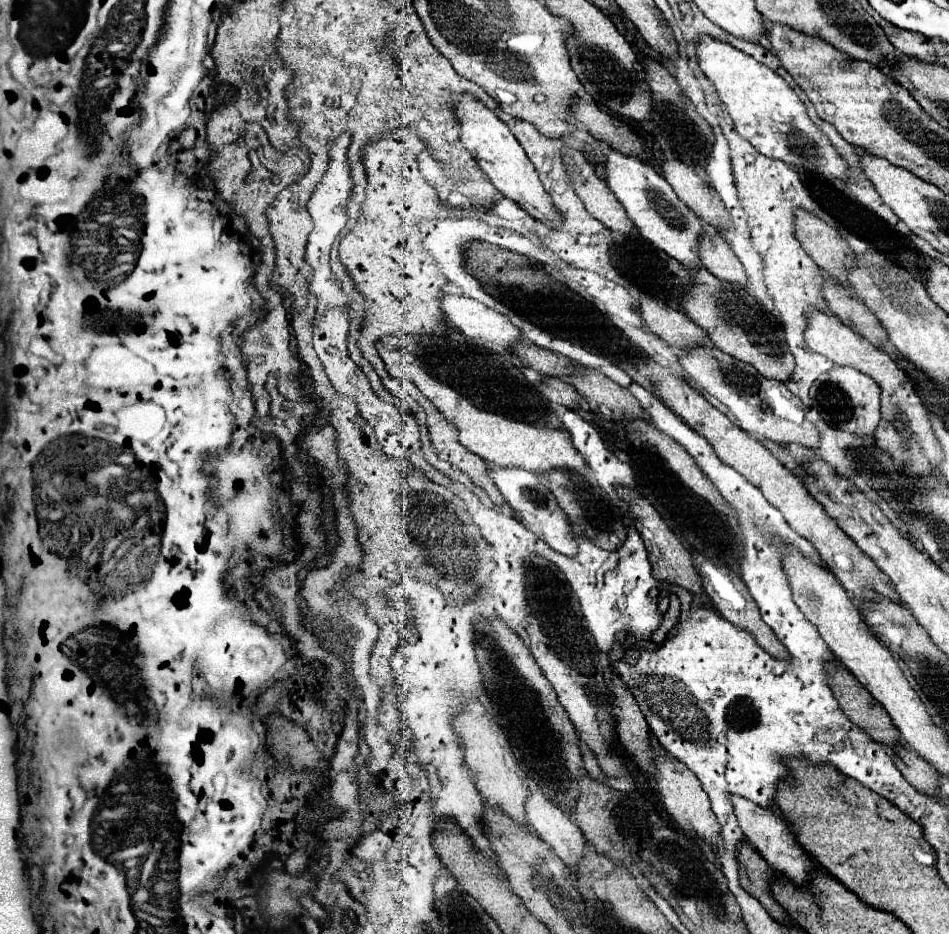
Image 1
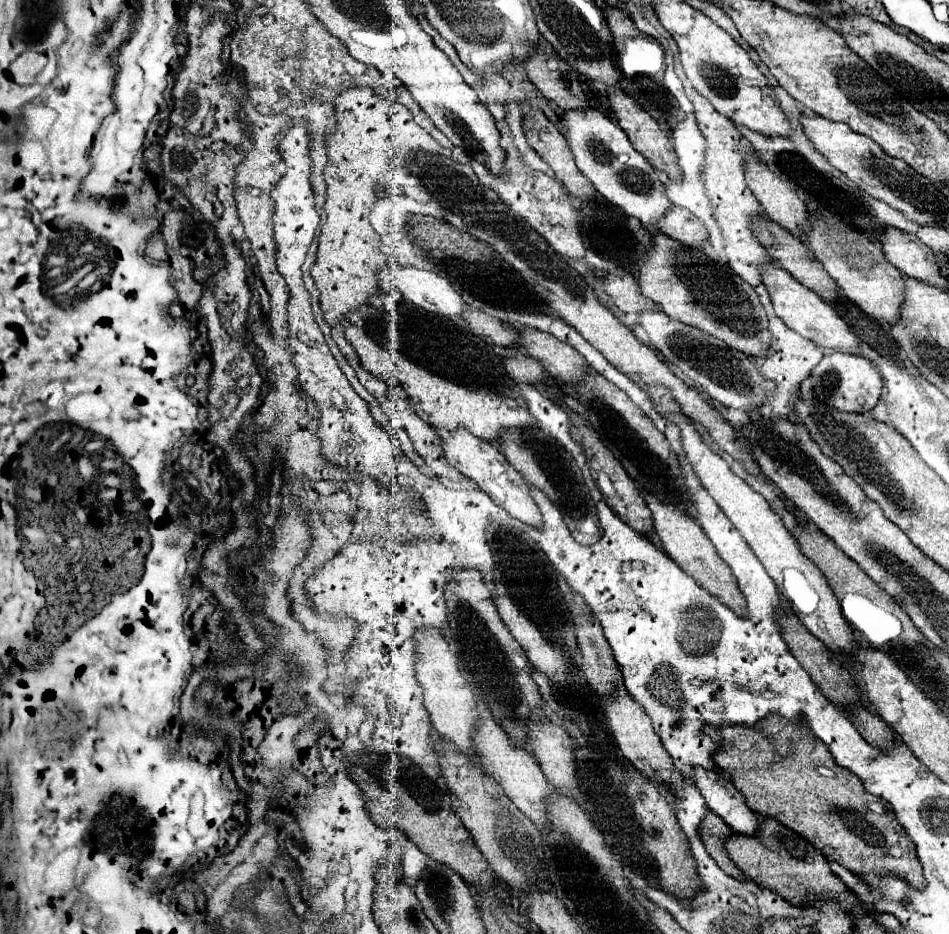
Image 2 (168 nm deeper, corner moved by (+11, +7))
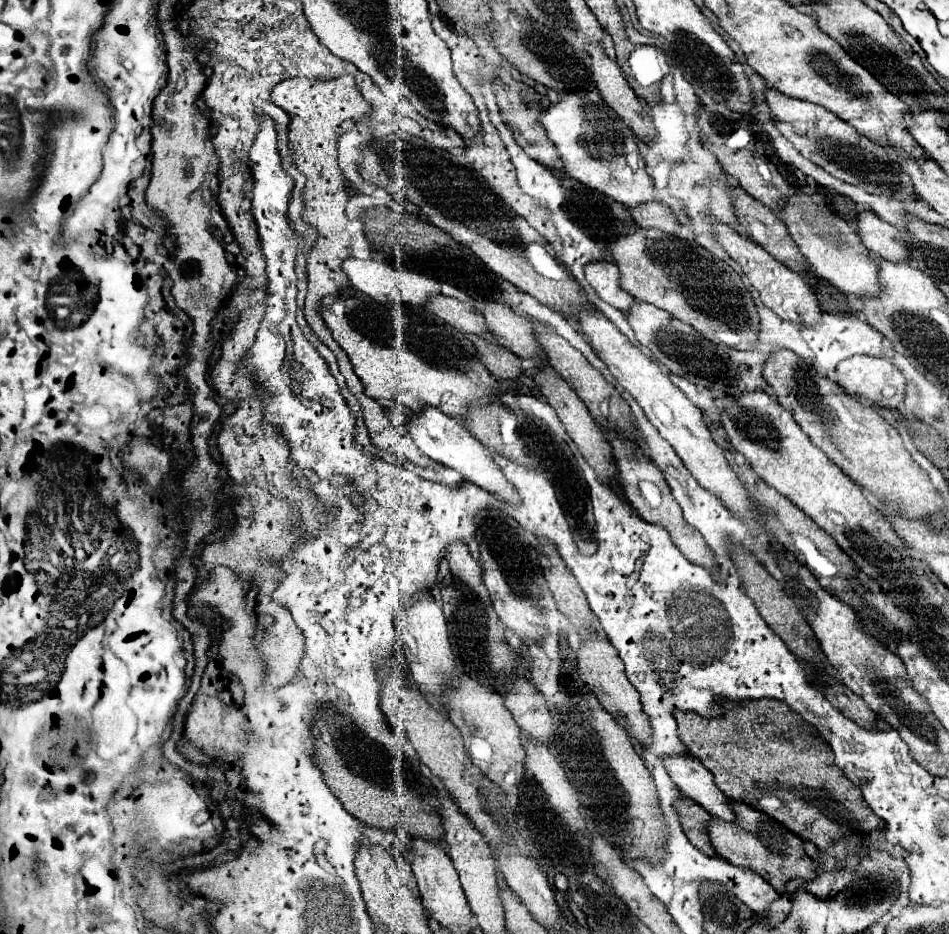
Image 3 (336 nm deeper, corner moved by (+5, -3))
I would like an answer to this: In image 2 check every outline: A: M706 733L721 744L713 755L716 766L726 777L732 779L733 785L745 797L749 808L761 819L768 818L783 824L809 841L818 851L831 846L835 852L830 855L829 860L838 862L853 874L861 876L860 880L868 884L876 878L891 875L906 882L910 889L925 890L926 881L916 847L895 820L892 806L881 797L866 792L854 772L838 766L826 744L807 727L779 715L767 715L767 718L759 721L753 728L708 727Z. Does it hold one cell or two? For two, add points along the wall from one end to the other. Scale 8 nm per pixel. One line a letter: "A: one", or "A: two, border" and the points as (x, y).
A: one

